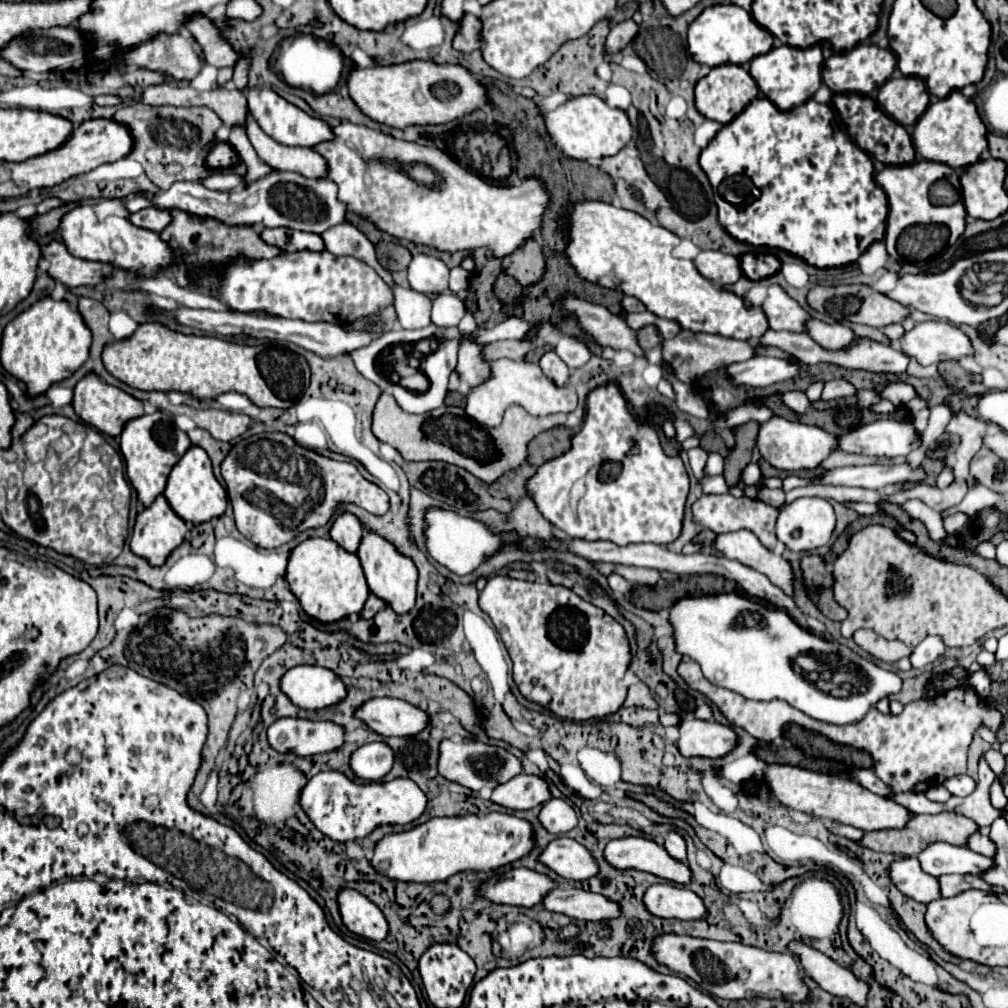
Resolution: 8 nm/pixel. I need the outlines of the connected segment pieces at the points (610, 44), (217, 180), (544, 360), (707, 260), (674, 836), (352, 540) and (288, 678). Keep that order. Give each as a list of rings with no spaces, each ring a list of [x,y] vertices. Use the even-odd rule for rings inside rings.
[[[632,18],[614,24],[610,28],[610,34],[608,34],[608,40],[606,40],[606,52],[608,54],[620,52],[624,46],[628,46],[634,40],[634,36],[638,34],[638,28],[640,26]]]
[[[218,172],[206,180],[200,180],[202,184],[208,184],[208,188],[220,188],[220,190],[232,190],[236,188],[238,184],[244,182],[244,176],[238,176],[234,172]]]
[[[554,350],[546,352],[542,358],[540,358],[540,368],[544,370],[544,374],[552,380],[556,380],[556,384],[568,384],[568,366],[558,358],[558,354]]]
[[[702,250],[696,258],[694,264],[698,268],[698,272],[716,282],[716,284],[734,284],[738,282],[738,278],[742,276],[742,268],[736,256],[724,254],[724,252],[716,252],[716,250]]]
[[[676,830],[668,832],[666,842],[664,842],[664,848],[668,850],[668,854],[670,854],[672,858],[676,858],[676,860],[686,860],[686,842],[684,842],[684,838],[682,838]]]
[[[342,512],[330,528],[330,538],[336,540],[342,548],[346,548],[348,552],[356,552],[358,544],[360,544],[360,536],[362,536],[362,522],[350,514],[350,512]]]
[[[296,666],[282,676],[282,692],[304,710],[322,710],[346,700],[348,690],[340,676],[320,666]]]

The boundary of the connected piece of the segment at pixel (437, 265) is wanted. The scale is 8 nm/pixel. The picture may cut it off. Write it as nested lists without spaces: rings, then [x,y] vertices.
[[[416,254],[408,266],[408,282],[416,292],[442,294],[448,290],[448,266],[430,254]]]

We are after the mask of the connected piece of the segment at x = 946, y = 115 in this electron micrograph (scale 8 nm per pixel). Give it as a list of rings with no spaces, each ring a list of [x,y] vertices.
[[[952,92],[944,100],[934,100],[922,118],[916,122],[912,132],[912,142],[920,158],[930,162],[948,164],[950,168],[968,168],[980,160],[988,150],[986,126],[976,110],[976,104],[962,92]]]

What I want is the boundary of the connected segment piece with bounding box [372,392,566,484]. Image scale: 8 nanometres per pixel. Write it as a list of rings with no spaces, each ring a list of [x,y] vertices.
[[[382,394],[376,402],[372,432],[380,442],[394,446],[404,460],[408,462],[426,462],[442,460],[454,466],[460,466],[480,478],[486,484],[496,482],[508,472],[518,470],[528,460],[528,444],[538,434],[562,426],[566,422],[564,414],[550,416],[532,416],[518,404],[510,406],[504,414],[504,420],[496,428],[486,428],[480,422],[472,420],[464,408],[458,406],[440,406],[428,414],[408,414],[404,412],[394,396]]]

